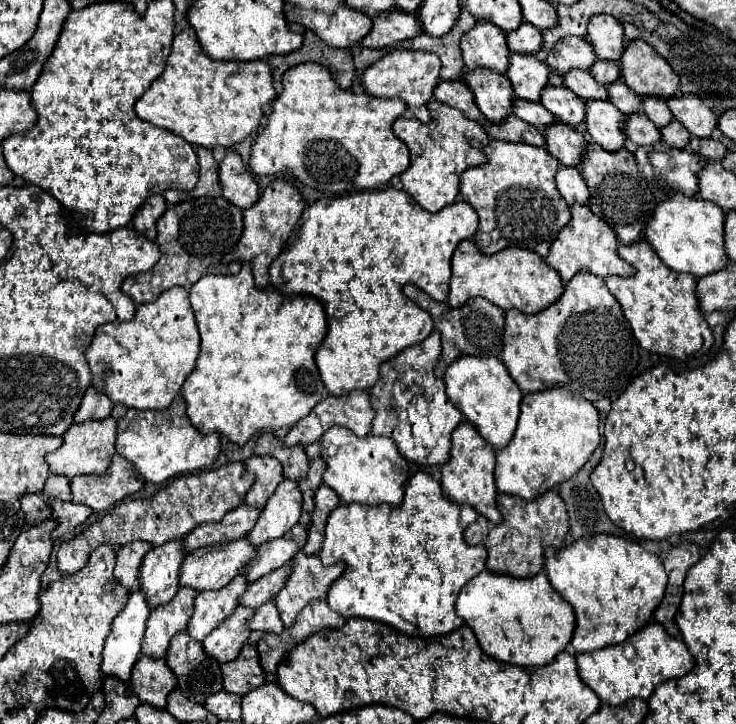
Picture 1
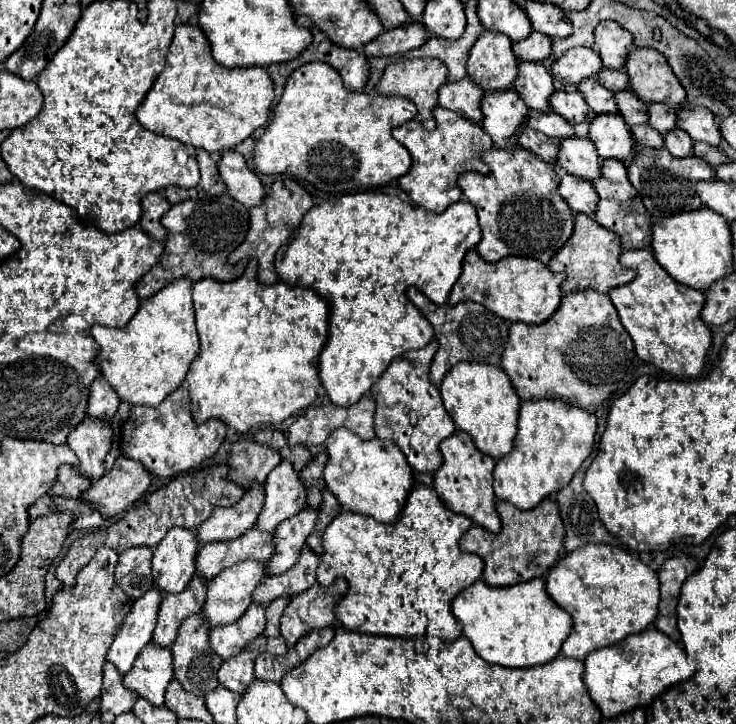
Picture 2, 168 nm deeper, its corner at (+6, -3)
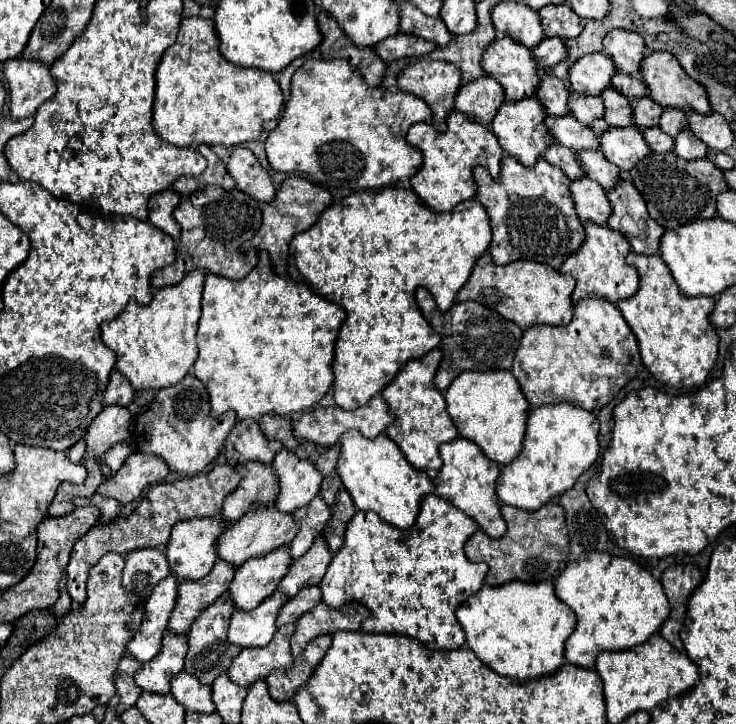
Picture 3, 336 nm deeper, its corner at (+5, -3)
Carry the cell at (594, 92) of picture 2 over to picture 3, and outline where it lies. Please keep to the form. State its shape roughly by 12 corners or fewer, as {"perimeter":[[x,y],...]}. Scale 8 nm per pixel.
{"perimeter":[[617,90],[601,94],[609,126],[635,126],[631,102]]}

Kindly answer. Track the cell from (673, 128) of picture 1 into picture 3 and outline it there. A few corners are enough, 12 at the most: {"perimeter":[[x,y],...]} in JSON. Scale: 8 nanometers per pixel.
{"perimeter":[[689,128],[675,138],[683,160],[705,158],[709,148]]}

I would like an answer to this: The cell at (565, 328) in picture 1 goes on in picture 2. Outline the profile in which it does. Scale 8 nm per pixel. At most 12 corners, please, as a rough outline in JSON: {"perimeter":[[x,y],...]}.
{"perimeter":[[608,294],[512,322],[500,366],[522,400],[602,404],[632,380]]}

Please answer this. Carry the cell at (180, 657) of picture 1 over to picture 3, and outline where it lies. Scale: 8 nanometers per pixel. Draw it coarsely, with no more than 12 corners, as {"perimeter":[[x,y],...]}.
{"perimeter":[[223,594],[187,632],[185,670],[203,684],[241,652],[227,640],[233,602]]}

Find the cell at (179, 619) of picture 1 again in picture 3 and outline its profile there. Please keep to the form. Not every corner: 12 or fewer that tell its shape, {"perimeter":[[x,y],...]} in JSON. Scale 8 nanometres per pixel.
{"perimeter":[[217,560],[201,580],[179,584],[169,630],[193,620],[229,590],[235,566]]}

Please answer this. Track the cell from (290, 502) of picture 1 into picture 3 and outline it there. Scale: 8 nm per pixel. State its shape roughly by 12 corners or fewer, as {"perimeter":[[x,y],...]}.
{"perimeter":[[283,448],[273,460],[275,502],[293,514],[317,496],[323,476],[313,460]]}

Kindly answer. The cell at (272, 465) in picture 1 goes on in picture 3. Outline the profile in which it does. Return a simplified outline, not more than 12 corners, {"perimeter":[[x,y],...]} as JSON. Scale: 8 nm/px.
{"perimeter":[[239,420],[225,440],[227,462],[271,464],[281,442],[257,420]]}

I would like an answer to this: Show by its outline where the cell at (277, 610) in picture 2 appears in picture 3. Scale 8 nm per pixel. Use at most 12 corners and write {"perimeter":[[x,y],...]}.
{"perimeter":[[307,586],[287,600],[277,626],[297,622],[321,602],[319,586]]}

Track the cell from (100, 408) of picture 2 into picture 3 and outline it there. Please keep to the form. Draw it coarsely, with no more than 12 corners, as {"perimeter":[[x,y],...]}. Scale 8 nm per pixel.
{"perimeter":[[113,370],[105,396],[109,404],[127,406],[135,396],[129,380]]}

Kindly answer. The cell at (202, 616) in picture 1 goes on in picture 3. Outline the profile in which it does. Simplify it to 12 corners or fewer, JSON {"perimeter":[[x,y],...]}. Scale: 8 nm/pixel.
{"perimeter":[[289,546],[239,566],[229,596],[239,610],[269,598],[287,574]]}

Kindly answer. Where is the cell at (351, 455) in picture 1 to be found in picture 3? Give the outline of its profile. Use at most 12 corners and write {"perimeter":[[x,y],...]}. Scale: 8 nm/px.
{"perimeter":[[385,432],[341,436],[337,472],[359,510],[415,524],[427,472]]}

